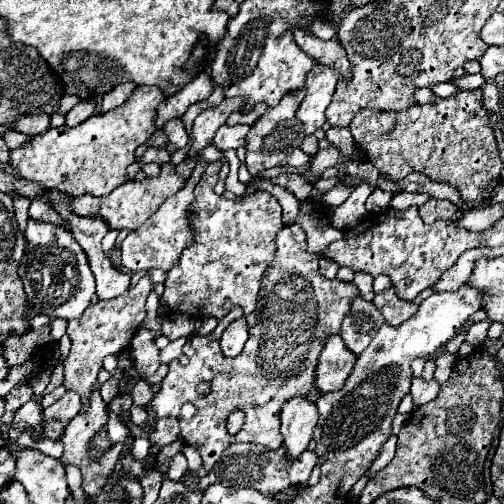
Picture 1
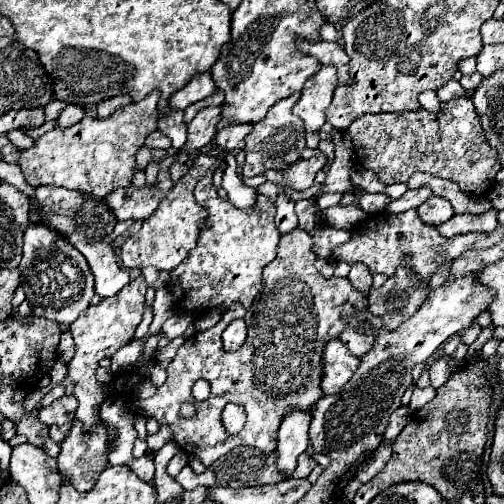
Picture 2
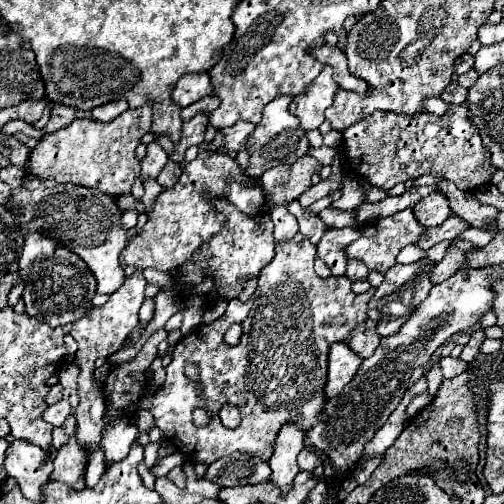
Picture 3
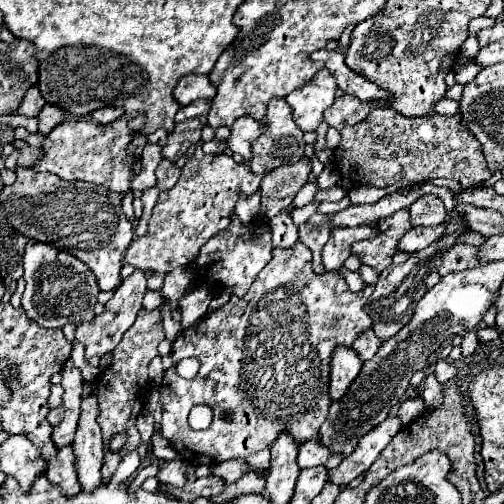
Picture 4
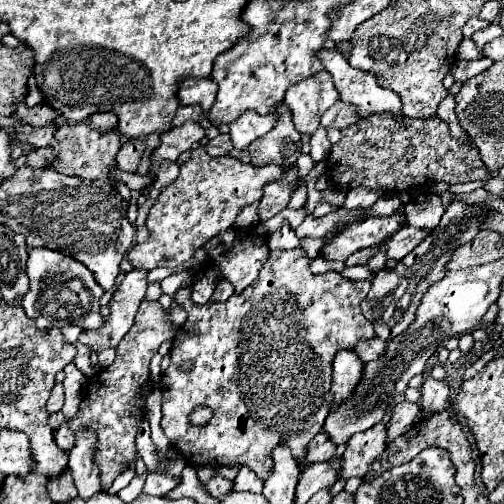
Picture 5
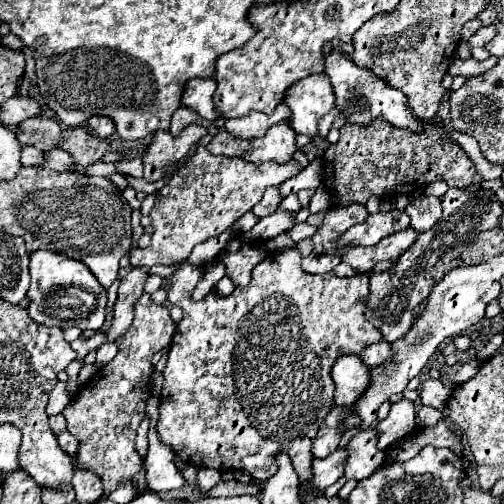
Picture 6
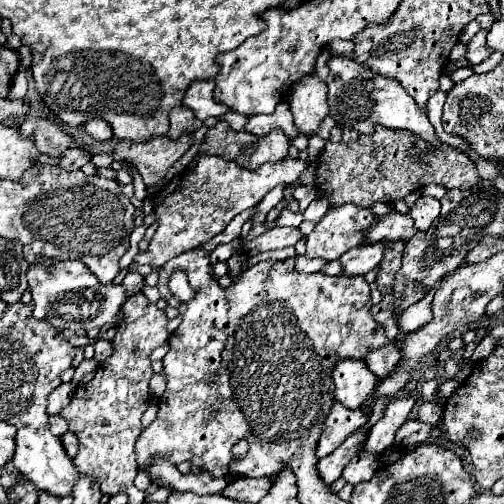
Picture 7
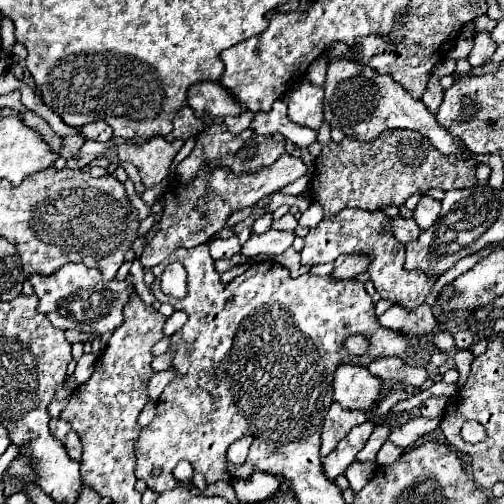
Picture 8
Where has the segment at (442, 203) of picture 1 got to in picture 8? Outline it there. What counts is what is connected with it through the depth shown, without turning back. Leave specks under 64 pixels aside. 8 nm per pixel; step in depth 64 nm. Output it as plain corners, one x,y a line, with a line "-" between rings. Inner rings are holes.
422,196
420,202
418,202
418,206
416,206
416,210
414,210
412,218
424,230
424,228
430,228
434,224
434,220
438,218
438,214
440,214
440,202
434,200
434,198
430,198
430,196

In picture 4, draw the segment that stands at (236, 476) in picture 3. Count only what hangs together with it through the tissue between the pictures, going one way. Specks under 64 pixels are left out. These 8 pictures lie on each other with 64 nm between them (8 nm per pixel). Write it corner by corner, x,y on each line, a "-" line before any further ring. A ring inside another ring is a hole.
232,458
232,460
226,460
226,462
214,464
214,466
210,468
210,472
212,472
216,478
224,480
226,484
236,482
236,480
238,480
242,474
246,474
246,472
256,472
258,476
264,476
260,470
252,468
252,466
250,466
248,462
244,462
242,458

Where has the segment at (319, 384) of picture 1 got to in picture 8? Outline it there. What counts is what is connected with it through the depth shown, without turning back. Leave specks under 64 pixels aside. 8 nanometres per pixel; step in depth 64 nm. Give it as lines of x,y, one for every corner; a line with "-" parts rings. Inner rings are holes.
342,364
334,372
334,400
338,404
342,404
342,408
348,408
348,410
368,410
368,408
372,408
380,400
380,388
382,388
382,380
372,376
364,366

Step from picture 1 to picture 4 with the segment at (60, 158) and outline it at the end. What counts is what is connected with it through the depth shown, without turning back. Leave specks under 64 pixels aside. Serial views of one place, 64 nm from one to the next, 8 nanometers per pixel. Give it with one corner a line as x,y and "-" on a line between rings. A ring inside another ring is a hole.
124,114
112,124
100,126
94,120
86,118
70,118
68,122
62,122
56,126
44,140
42,160
34,166
36,172
50,172
56,174
62,180
82,180
106,186
112,192
124,194
130,190
130,180
134,174
134,162
136,158
128,154
128,144
132,142
134,132
128,128
128,122
136,118
138,114

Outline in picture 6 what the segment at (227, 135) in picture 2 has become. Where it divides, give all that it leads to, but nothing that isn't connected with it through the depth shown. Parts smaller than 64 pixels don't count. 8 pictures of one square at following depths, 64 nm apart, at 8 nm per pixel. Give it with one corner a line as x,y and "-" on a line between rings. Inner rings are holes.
280,104
274,114
262,114
262,112
250,112
244,118
234,118
234,120
226,120
224,128
228,128
228,132
232,132
234,138
240,140
250,140
250,138
260,138
268,132
268,128
272,128
278,122
290,120
290,112
286,104

